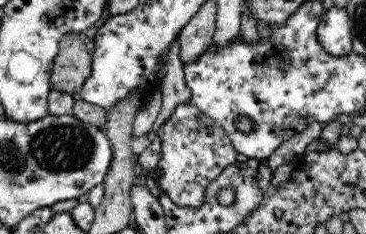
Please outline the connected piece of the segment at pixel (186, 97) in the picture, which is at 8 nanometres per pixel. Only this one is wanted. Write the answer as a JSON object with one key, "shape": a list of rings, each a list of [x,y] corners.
{"shape":[[[176,35],[167,48],[167,59],[165,60],[166,76],[159,95],[162,98],[161,110],[157,117],[153,131],[158,134],[157,128],[164,124],[166,117],[170,116],[174,108],[182,102],[191,102],[190,93],[184,85],[184,70],[182,59],[180,59],[180,37]]]}

